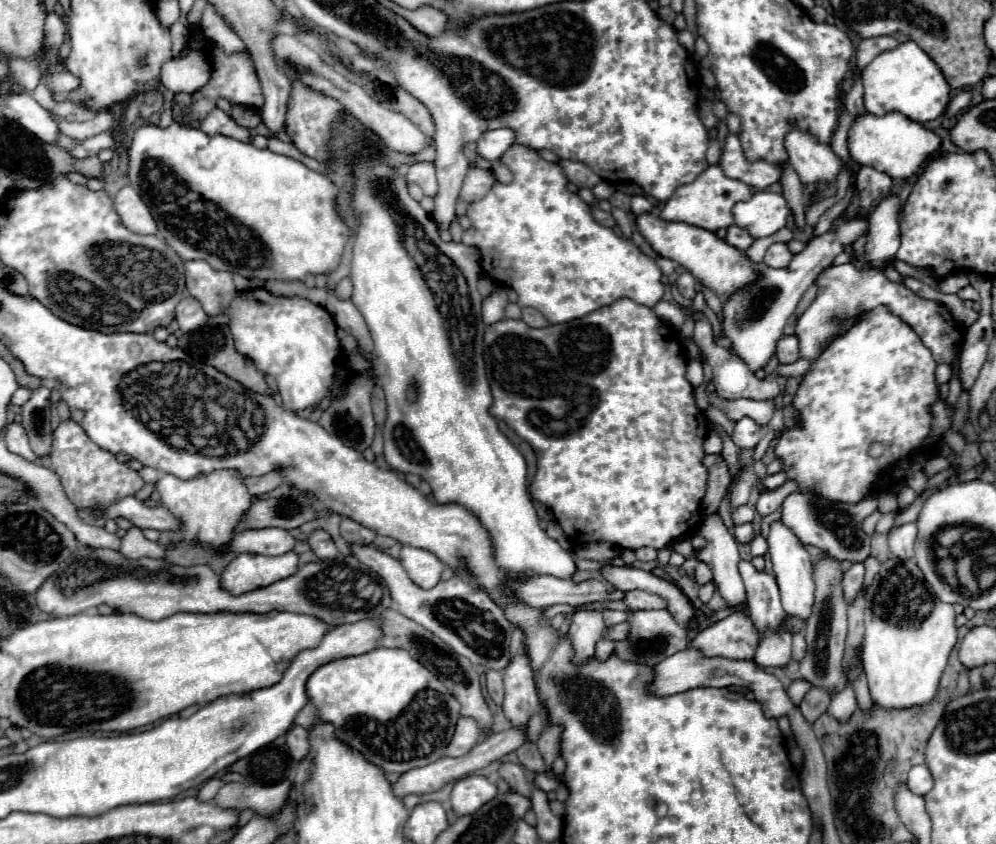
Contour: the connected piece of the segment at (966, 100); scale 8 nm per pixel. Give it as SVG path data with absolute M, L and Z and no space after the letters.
M969 89L961 90L959 94L953 97L949 103L948 109L944 115L942 126L946 129L951 128L951 119L960 111L968 108L971 103L972 94Z

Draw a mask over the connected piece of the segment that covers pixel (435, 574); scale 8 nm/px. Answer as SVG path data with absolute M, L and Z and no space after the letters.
M404 546L400 552L400 562L408 576L412 578L412 582L416 582L420 588L430 590L432 586L436 586L436 582L440 582L444 564L432 552Z

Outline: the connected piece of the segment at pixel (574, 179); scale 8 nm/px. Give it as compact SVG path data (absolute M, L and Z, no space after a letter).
M562 160L562 170L566 178L578 188L594 188L598 182L602 182L602 178L596 172L592 172L588 166L584 166L582 162Z

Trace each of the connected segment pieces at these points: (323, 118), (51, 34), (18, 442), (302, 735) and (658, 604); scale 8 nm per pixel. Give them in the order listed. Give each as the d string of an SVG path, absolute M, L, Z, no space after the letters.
M294 80L294 90L292 90L292 98L288 102L288 118L286 118L286 132L292 138L292 142L296 144L296 148L300 152L304 152L310 158L316 160L326 160L328 152L326 152L326 140L328 140L328 132L332 128L332 124L338 120L338 112L344 110L342 104L338 104L334 98L328 98L320 92L314 92L310 88L306 88L300 80Z
M50 12L46 18L46 46L54 46L54 44L62 44L64 36L68 32L68 20L60 18L56 12Z
M12 422L12 424L6 426L6 430L4 430L4 442L6 442L8 450L12 450L14 454L20 454L28 462L36 462L38 460L36 454L32 452L32 448L30 448L28 434L26 434L26 430L20 424Z
M294 726L292 730L286 732L286 746L290 750L290 756L298 762L308 754L308 734L302 726Z
M632 590L632 592L626 592L626 596L624 596L624 604L626 604L630 610L666 608L666 602L664 602L660 596L654 596L654 594L642 592L642 590Z

